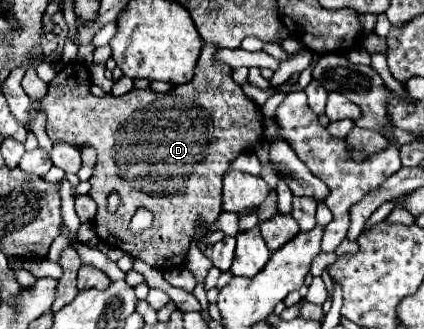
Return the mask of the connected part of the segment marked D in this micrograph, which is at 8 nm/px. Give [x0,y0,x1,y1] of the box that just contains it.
[42,46,264,270]

